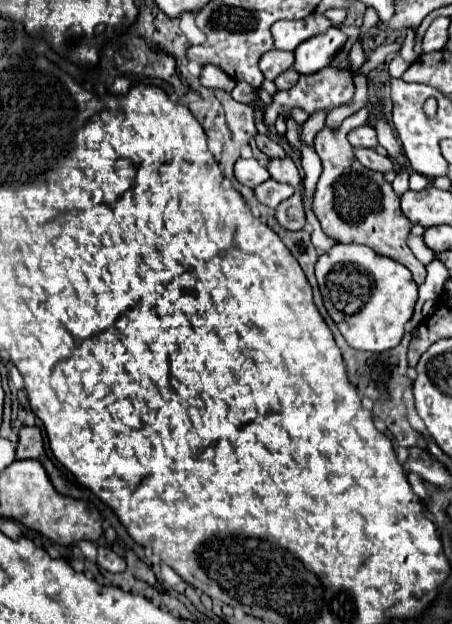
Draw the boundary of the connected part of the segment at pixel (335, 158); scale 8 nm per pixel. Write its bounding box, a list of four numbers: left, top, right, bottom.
[312,108,426,284]

